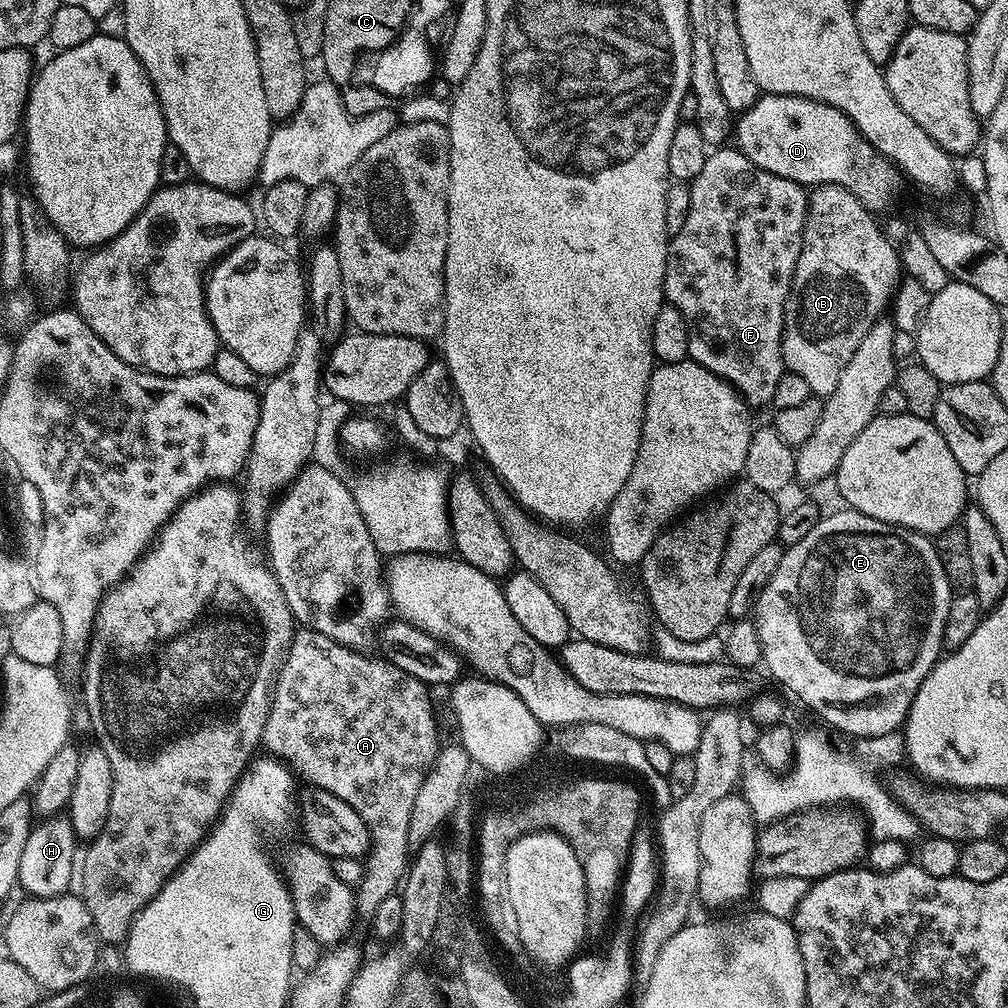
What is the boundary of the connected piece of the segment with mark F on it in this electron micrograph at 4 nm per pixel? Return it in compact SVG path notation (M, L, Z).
M732 146L717 147L690 187L690 214L686 214L686 226L668 241L665 301L686 318L690 330L688 354L693 362L728 381L749 409L771 405L778 378L782 378L786 370L782 337L786 309L792 296L792 279L804 241L809 193L805 185L754 166L750 158Z

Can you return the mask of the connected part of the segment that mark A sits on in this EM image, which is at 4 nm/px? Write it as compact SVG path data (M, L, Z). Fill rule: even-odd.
M297 631L292 637L292 645L288 647L284 662L281 664L280 671L274 681L272 705L268 707L268 717L266 718L264 739L262 741L263 751L267 755L284 761L292 769L293 773L299 774L301 777L304 775L306 779L313 780L311 783L315 787L324 788L330 794L334 794L338 798L345 800L350 806L354 806L354 810L358 810L362 822L366 822L368 833L372 835L372 847L366 857L364 877L354 892L357 913L361 917L365 916L365 918L375 916L378 902L382 902L382 898L393 895L401 887L402 877L407 873L410 863L410 845L408 843L410 810L414 810L414 798L418 795L418 788L422 786L424 773L432 767L432 763L436 761L436 754L442 747L440 732L436 729L436 716L432 713L432 700L428 697L429 685L424 684L416 677L412 677L384 658L375 660L374 657L368 655L372 654L365 654L355 648L348 648L345 644L334 642L334 638L326 638L326 634L321 632Z

